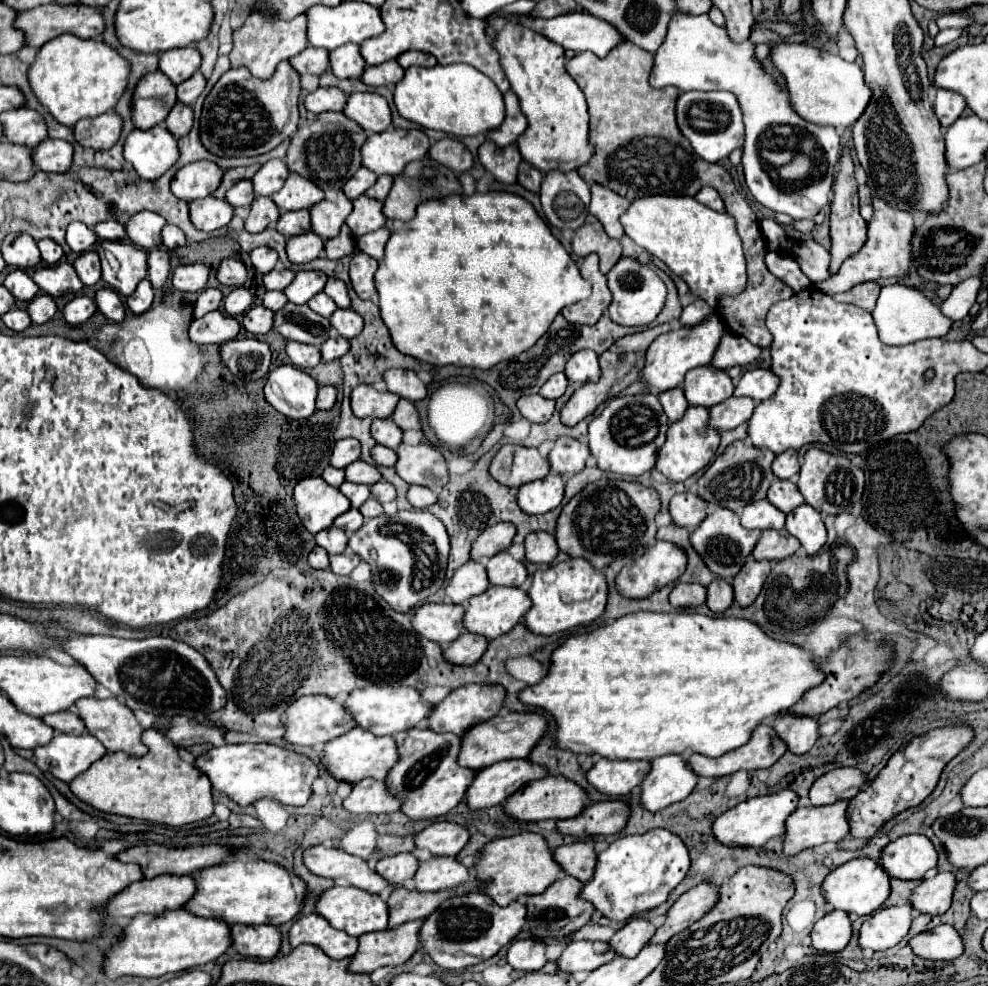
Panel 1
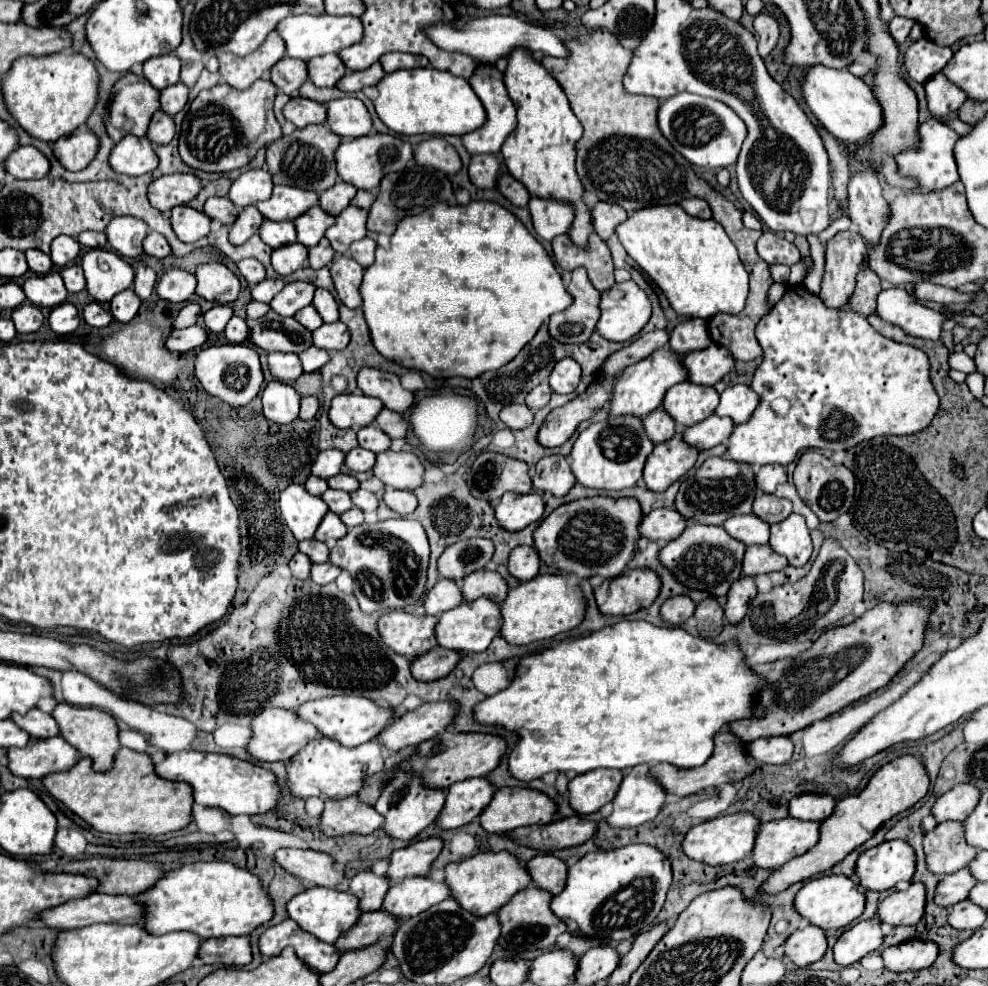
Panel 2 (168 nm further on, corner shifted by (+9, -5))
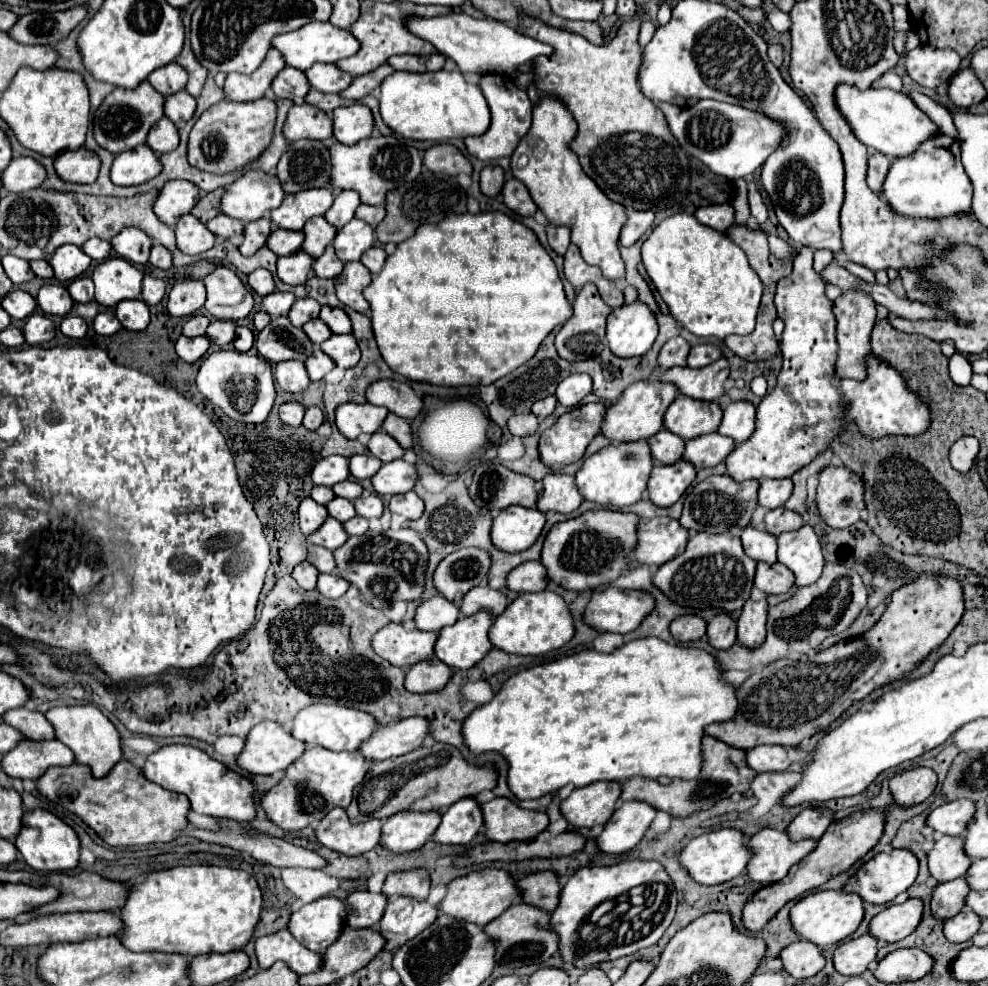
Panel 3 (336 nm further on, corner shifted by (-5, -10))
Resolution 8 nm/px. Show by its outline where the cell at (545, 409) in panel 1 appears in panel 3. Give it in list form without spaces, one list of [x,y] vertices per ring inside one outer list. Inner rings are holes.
[[[532,412],[516,414],[516,416],[512,416],[508,420],[508,428],[510,428],[510,432],[514,436],[520,436],[520,438],[530,436],[530,434],[534,434],[538,430],[538,418]]]

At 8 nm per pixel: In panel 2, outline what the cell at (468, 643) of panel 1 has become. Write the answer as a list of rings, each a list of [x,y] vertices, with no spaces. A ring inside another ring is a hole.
[[[432,647],[412,661],[410,671],[416,681],[436,681],[456,667],[456,659],[460,659],[456,651],[442,651],[442,647]]]

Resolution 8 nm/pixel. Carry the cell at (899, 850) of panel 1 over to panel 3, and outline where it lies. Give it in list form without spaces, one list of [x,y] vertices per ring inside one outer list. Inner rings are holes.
[[[884,850],[876,854],[872,860],[864,862],[862,868],[850,878],[850,882],[842,888],[844,892],[856,892],[864,902],[884,904],[894,900],[900,892],[908,890],[918,876],[918,858],[910,850]]]

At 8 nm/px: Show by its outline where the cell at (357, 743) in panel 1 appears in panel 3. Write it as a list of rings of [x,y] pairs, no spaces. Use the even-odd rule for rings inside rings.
[[[308,748],[294,764],[286,768],[286,776],[262,800],[268,818],[282,830],[300,830],[314,820],[322,820],[326,812],[336,806],[346,808],[352,802],[356,784],[364,780],[370,770],[370,760],[362,760],[358,752],[330,752],[328,748]]]

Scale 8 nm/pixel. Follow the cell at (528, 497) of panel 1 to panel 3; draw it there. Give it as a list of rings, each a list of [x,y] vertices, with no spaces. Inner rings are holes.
[[[504,508],[492,526],[492,542],[506,552],[530,548],[546,524],[546,514],[536,508]]]

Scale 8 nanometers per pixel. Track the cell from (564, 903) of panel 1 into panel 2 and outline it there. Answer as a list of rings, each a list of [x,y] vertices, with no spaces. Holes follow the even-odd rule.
[[[528,885],[524,891],[516,893],[496,913],[500,927],[502,927],[500,937],[498,937],[498,945],[506,951],[512,951],[512,953],[552,947],[556,937],[560,933],[564,933],[566,927],[564,927],[564,923],[560,923],[560,919],[556,919],[556,915],[552,915],[552,911],[548,907],[550,901],[552,901],[552,895],[548,895],[546,891],[538,891],[538,887],[532,887],[532,885]]]

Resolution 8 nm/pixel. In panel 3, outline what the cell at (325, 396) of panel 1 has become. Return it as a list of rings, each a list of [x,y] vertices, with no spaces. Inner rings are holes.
[[[316,406],[306,408],[306,416],[304,416],[304,422],[302,422],[302,424],[304,424],[308,430],[316,430],[322,422],[324,422],[324,414],[322,414],[320,408],[316,408]]]

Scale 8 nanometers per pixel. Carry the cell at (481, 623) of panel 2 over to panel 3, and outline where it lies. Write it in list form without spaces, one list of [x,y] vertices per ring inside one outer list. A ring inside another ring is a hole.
[[[476,612],[474,616],[460,616],[454,624],[446,626],[438,634],[434,646],[436,658],[450,668],[470,668],[494,646],[486,632],[490,632],[490,612]]]

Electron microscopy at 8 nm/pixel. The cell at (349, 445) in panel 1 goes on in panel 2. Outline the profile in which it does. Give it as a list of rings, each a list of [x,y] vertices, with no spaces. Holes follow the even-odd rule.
[[[328,449],[328,451],[320,451],[316,461],[312,463],[312,475],[328,479],[334,477],[336,473],[340,473],[344,463],[344,453],[336,451],[336,449]]]

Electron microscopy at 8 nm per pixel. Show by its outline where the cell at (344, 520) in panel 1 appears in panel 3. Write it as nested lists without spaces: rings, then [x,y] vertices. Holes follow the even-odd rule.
[[[328,518],[320,530],[316,530],[314,534],[308,536],[308,542],[310,544],[318,544],[318,546],[324,546],[328,550],[336,550],[340,548],[344,542],[348,540],[346,536],[346,530],[344,530],[344,524],[334,520],[334,518]]]

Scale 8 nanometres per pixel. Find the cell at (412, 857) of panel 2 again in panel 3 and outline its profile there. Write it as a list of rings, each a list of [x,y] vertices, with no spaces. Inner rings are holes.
[[[418,868],[418,872],[392,872],[386,878],[382,894],[390,896],[412,896],[416,900],[426,900],[430,890],[430,872]]]

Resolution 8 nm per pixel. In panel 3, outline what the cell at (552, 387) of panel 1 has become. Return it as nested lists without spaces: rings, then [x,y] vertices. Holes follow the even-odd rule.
[[[548,396],[548,398],[544,398],[544,400],[538,400],[538,402],[534,402],[534,406],[532,406],[532,412],[542,420],[542,418],[546,418],[546,416],[550,416],[552,412],[554,412],[554,408],[556,408],[556,404],[558,404],[558,400],[556,400],[556,396]]]

